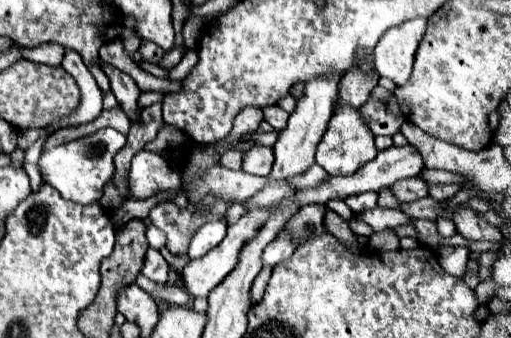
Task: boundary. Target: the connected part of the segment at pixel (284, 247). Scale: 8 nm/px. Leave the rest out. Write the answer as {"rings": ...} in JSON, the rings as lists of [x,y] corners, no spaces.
{"rings":[[[274,239],[266,247],[266,251],[262,255],[262,263],[264,263],[264,267],[274,267],[274,265],[286,261],[292,253],[294,253],[294,245],[290,243],[290,239]]]}

